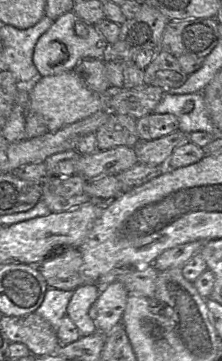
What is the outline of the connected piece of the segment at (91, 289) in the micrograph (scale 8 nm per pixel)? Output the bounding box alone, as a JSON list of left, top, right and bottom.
[66,284,102,335]

